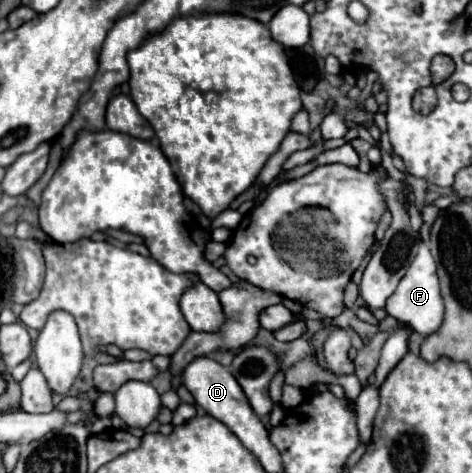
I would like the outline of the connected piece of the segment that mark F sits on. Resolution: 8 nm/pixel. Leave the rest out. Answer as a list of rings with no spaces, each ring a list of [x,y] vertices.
[[[422,241],[420,251],[414,257],[410,269],[398,283],[398,289],[388,297],[386,301],[386,313],[392,315],[400,323],[408,323],[416,333],[420,335],[430,335],[438,331],[444,319],[444,301],[440,297],[440,285],[438,285],[438,275],[436,275],[436,263],[432,261],[428,245]]]

